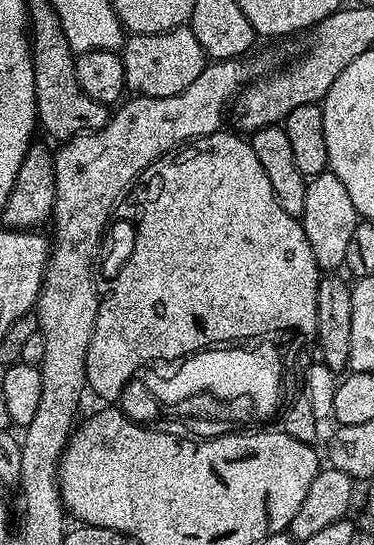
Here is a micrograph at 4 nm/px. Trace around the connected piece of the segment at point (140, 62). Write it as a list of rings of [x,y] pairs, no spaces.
[[[189,26],[173,28],[160,34],[140,34],[139,36],[127,35],[125,44],[120,49],[120,55],[124,62],[124,78],[126,87],[131,93],[152,98],[168,98],[172,94],[180,94],[184,86],[192,86],[196,78],[206,69],[208,57],[200,42],[196,42],[196,34],[192,34]]]

